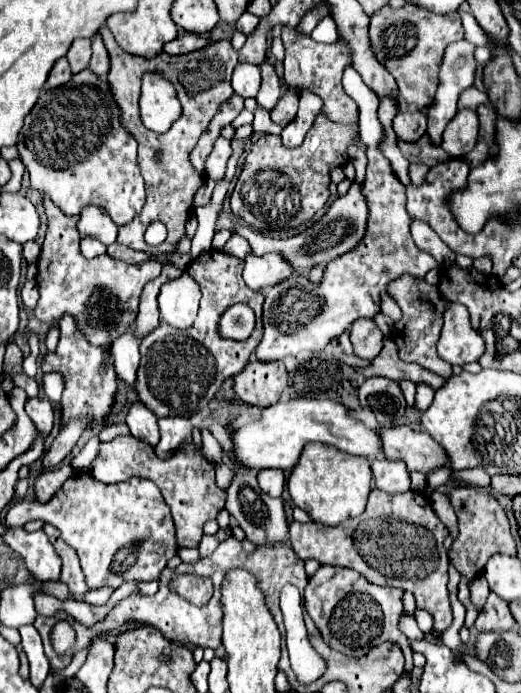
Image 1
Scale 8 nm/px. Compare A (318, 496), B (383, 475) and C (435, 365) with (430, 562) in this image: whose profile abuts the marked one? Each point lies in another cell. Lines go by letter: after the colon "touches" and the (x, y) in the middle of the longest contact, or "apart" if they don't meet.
A: touches (347, 518)
B: touches (388, 493)
C: apart

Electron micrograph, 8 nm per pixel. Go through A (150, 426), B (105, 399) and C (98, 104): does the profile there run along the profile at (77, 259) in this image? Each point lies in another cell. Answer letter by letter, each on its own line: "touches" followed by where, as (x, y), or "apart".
A: apart
B: touches (81, 330)
C: touches (58, 206)

